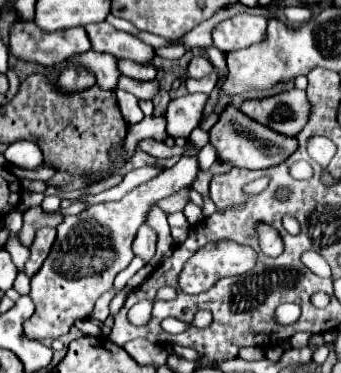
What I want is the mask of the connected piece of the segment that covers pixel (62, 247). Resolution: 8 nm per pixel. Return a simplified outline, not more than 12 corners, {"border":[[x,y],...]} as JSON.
{"border":[[197,158],[65,216],[31,278],[35,340],[67,334],[133,260],[151,206]]}

